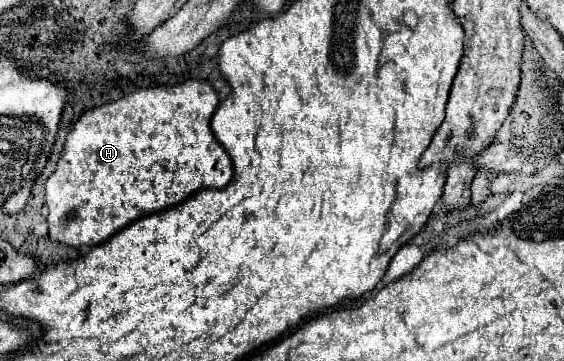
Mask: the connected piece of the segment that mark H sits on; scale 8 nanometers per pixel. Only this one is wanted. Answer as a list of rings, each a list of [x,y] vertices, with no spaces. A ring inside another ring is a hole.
[[[204,80],[136,90],[116,102],[92,108],[80,116],[64,142],[56,172],[46,182],[50,238],[72,248],[98,246],[130,222],[172,208],[204,188],[224,188],[232,180],[232,162],[210,130],[218,92]]]

